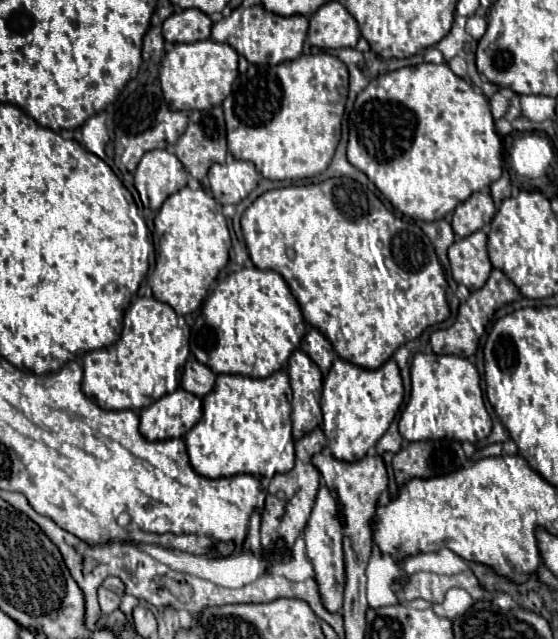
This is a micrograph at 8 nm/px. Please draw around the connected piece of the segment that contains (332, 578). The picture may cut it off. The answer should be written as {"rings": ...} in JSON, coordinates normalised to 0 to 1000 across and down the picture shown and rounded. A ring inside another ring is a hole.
{"rings":[[[573,756],[566,790],[563,790],[559,806],[552,812],[548,869],[563,884],[563,906],[570,909],[570,931],[577,934],[577,947],[584,947],[584,953],[591,953],[591,959],[606,959],[613,953],[613,928],[616,928],[616,915],[620,915],[613,831],[609,831],[602,784],[581,756]]]}

